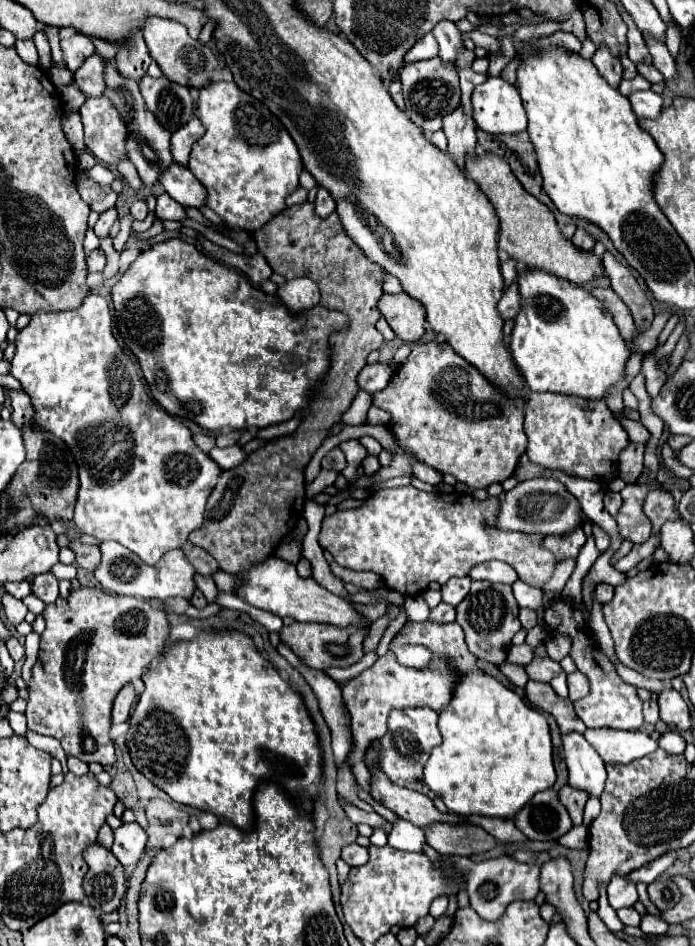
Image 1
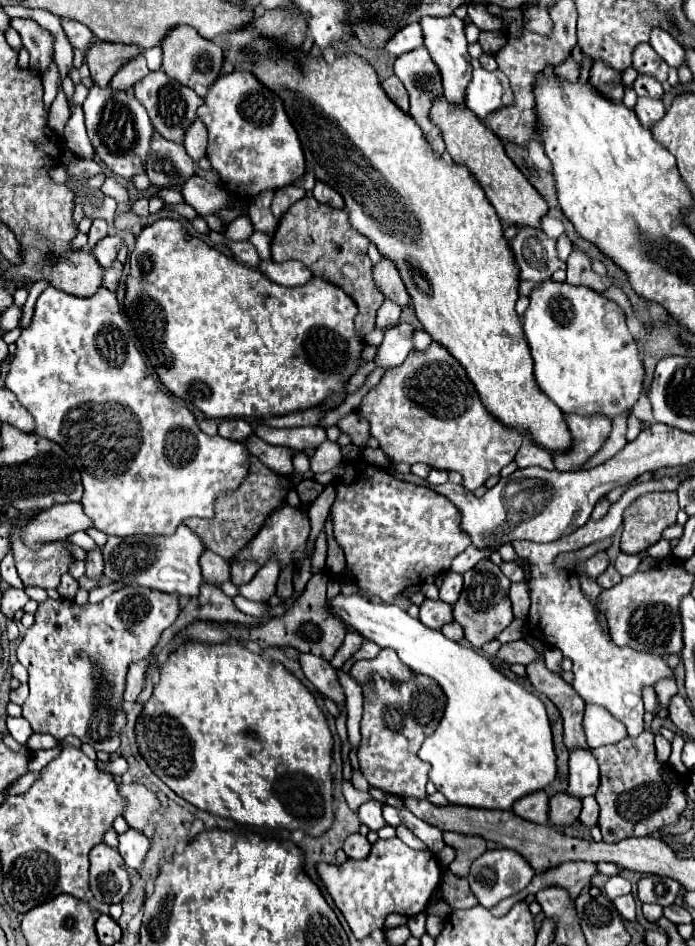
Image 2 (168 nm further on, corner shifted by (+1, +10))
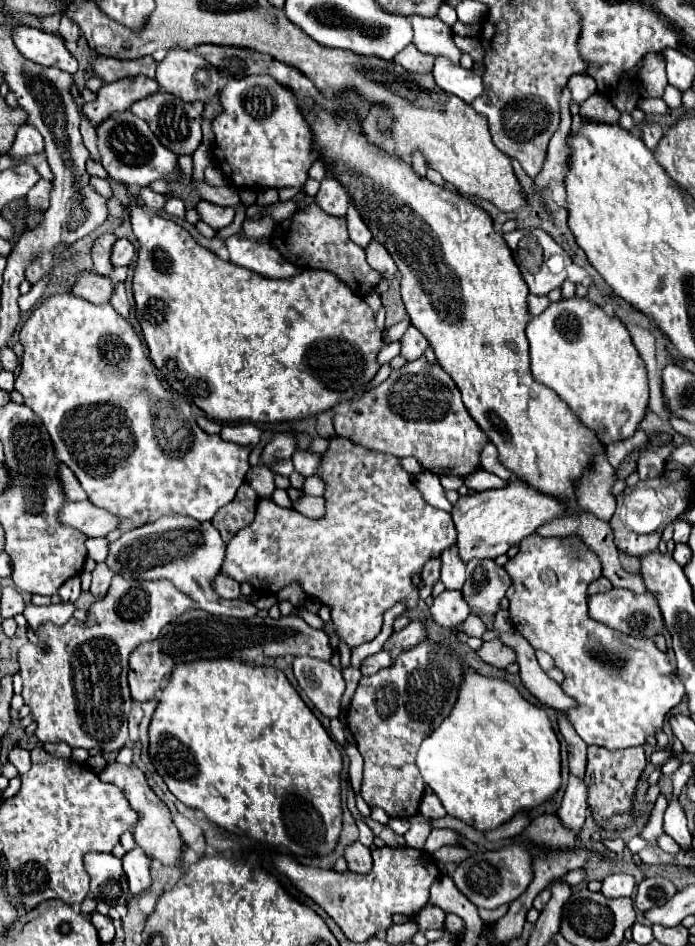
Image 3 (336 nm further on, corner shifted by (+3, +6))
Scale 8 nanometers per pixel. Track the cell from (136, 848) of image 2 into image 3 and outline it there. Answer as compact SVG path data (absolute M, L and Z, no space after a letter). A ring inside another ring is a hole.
M135 846L131 852L127 852L123 856L123 870L127 874L131 894L139 894L145 888L149 888L149 884L151 884L149 864L151 864L151 860L139 846Z

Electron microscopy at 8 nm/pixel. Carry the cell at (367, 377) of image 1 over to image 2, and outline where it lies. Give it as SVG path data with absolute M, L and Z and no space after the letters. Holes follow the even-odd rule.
M401 322L393 328L387 328L383 344L377 352L377 366L393 368L393 366L403 364L407 354L413 352L413 342L411 342L413 330L415 328L407 322Z

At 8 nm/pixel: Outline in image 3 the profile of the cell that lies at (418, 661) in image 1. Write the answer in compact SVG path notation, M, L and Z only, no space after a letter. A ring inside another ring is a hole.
M469 664L461 666L461 686L451 714L435 728L417 752L417 768L427 786L439 796L447 812L465 824L485 832L511 820L521 810L531 810L549 800L561 786L559 740L545 710L527 702L519 690L501 680L475 672Z

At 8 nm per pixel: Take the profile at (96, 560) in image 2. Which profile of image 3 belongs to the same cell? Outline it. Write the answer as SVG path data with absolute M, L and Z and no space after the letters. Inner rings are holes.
M99 562L93 570L93 580L91 580L91 594L93 596L105 596L107 590L109 590L109 584L111 584L111 578L113 578L113 572L107 568L107 564Z

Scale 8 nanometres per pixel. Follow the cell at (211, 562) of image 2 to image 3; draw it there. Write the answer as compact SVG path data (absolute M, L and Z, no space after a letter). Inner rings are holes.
M219 572L215 578L213 578L213 590L221 596L221 598L239 598L241 592L239 592L239 582L225 576L223 572Z

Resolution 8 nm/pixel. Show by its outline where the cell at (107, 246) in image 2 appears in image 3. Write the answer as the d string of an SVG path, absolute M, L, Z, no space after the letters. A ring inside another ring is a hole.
M117 240L111 250L111 264L113 266L129 266L135 256L135 248L129 240Z

